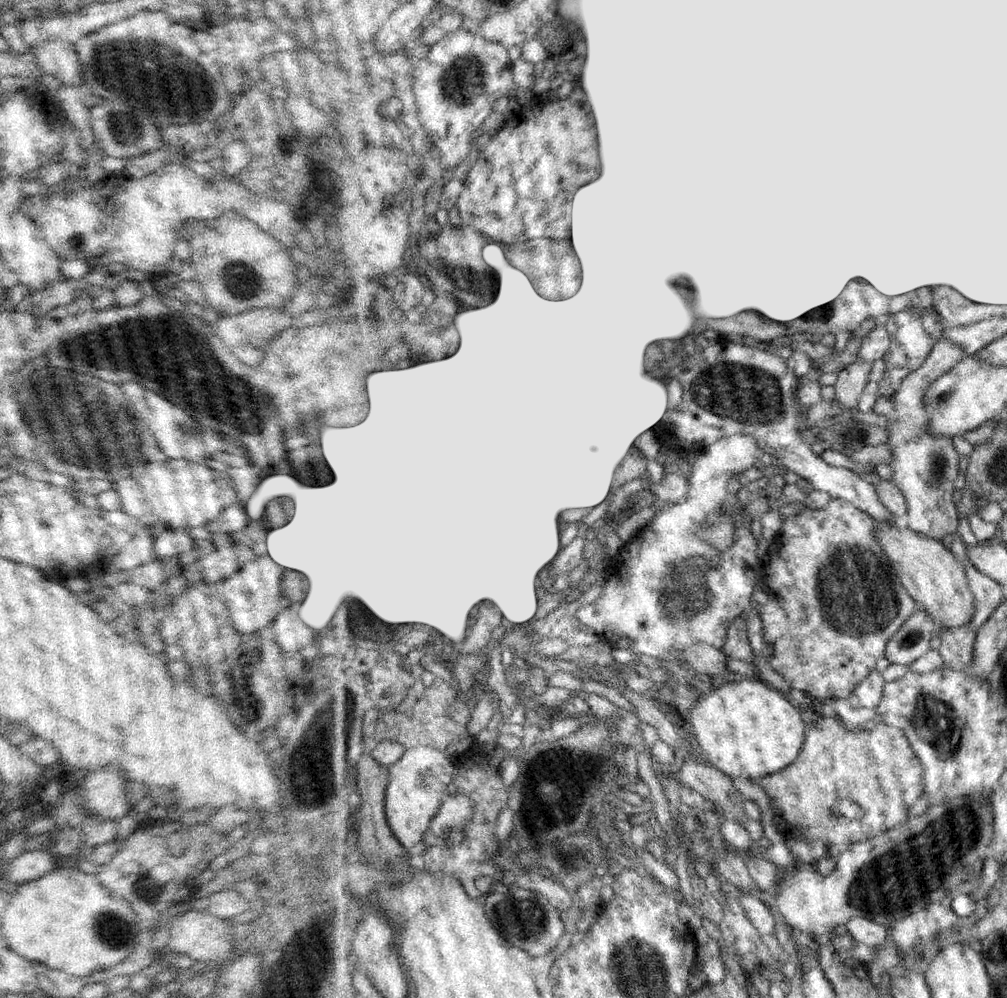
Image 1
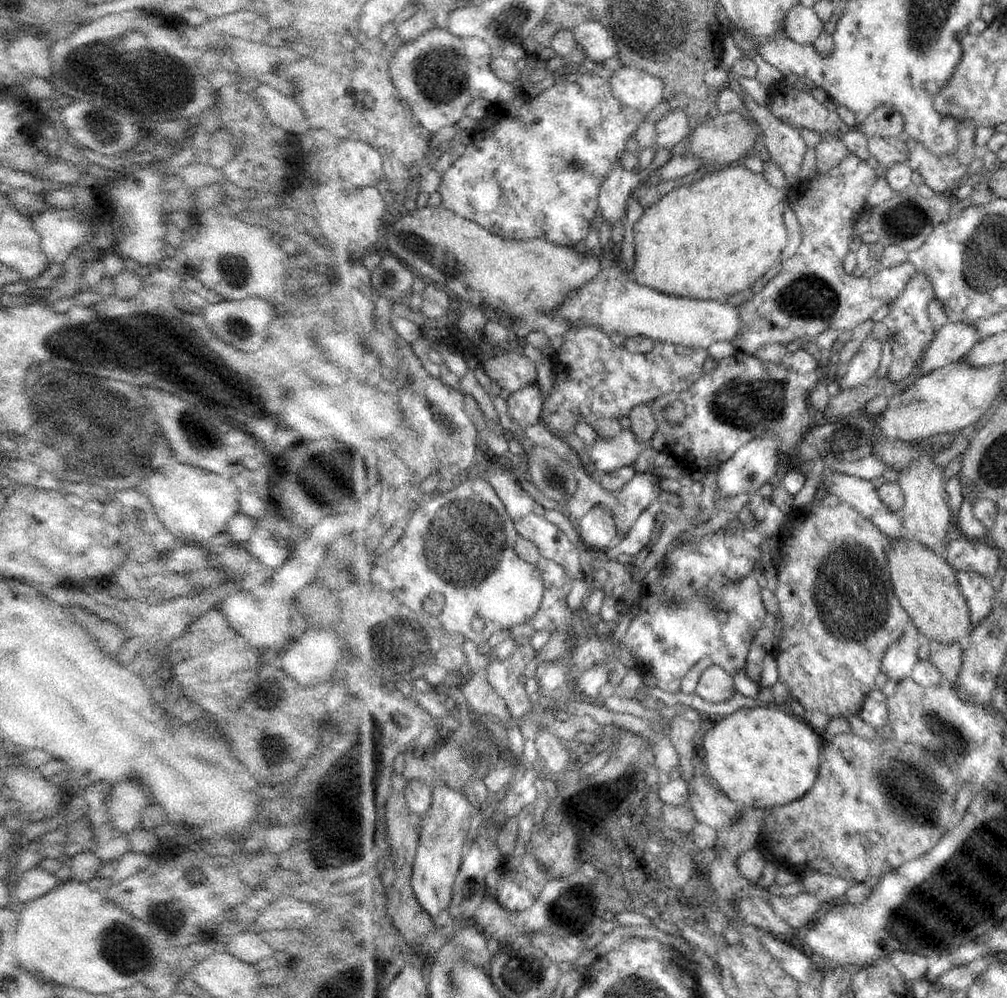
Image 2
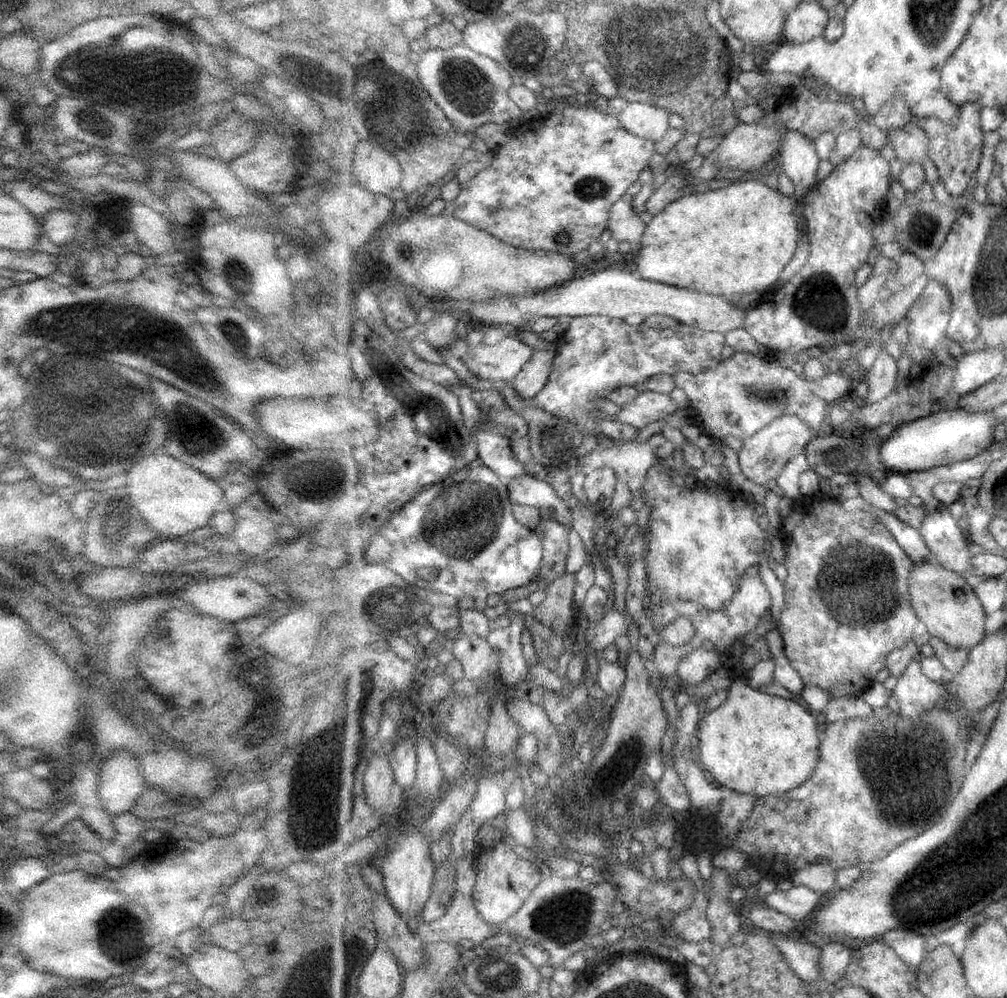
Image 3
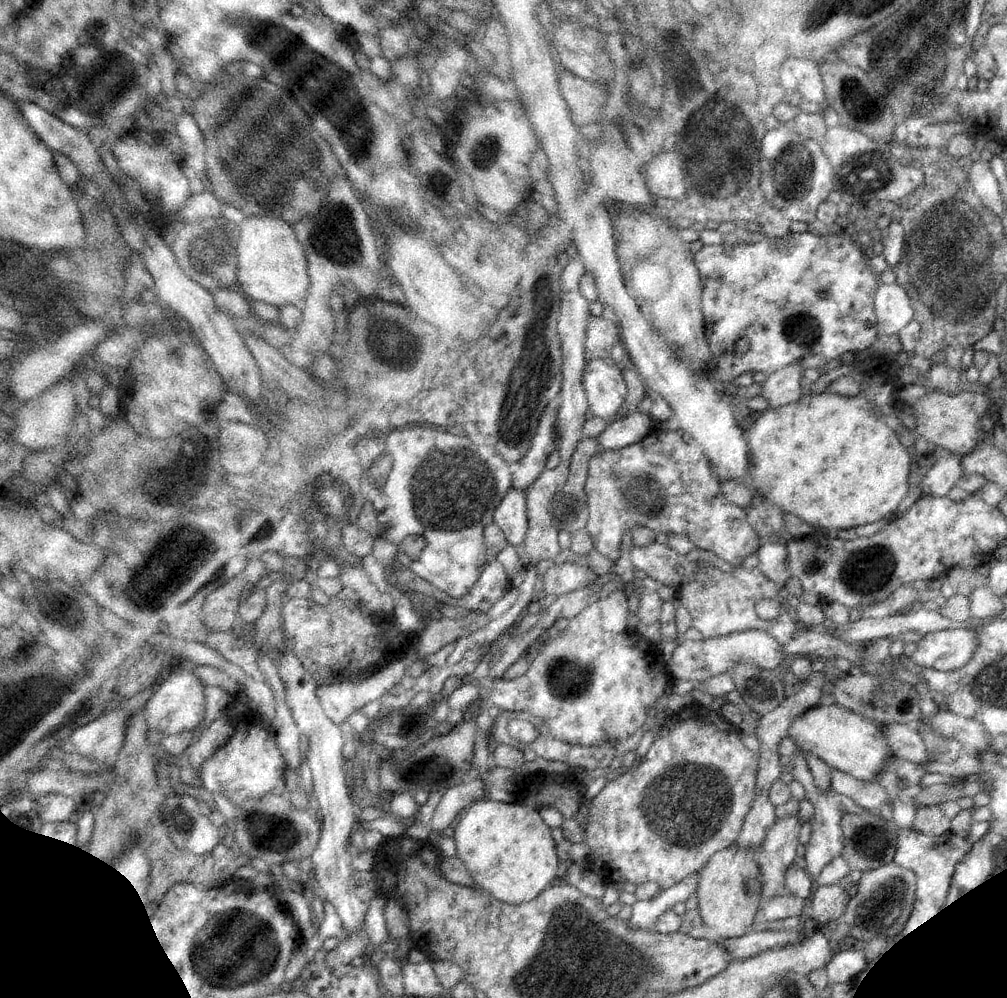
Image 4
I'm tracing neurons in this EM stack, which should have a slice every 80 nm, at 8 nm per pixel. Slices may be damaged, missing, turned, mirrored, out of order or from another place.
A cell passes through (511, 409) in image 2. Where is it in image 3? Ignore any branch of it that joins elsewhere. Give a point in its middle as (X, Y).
(532, 379)

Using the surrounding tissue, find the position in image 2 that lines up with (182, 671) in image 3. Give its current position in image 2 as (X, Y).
(209, 681)

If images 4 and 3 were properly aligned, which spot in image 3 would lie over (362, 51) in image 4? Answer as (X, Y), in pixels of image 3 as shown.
(94, 276)

